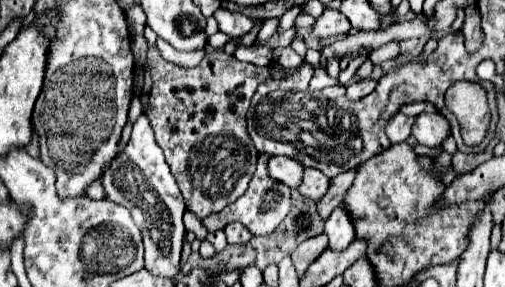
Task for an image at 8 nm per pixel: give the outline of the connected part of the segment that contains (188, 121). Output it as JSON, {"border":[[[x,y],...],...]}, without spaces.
{"border":[[[156,47],[148,49],[144,65],[142,105],[162,147],[166,163],[182,191],[186,209],[198,219],[222,211],[248,187],[256,169],[258,153],[246,133],[246,113],[260,81],[282,79],[296,68],[272,74],[269,66],[256,67],[238,61],[224,51],[208,51],[198,67],[186,69],[166,61]]]}

